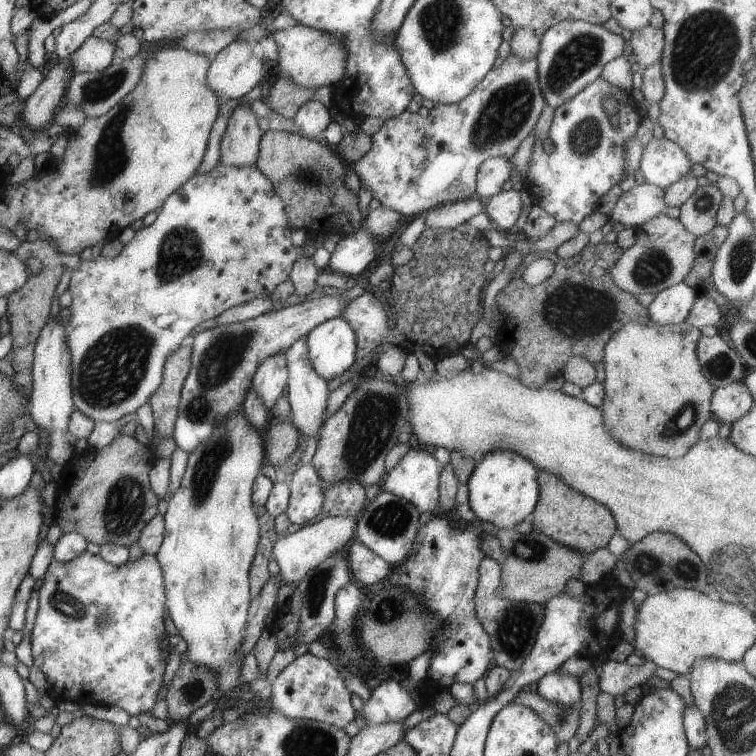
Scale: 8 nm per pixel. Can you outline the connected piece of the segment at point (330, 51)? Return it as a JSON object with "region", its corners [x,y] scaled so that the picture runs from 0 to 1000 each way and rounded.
{"region":[[[401,32],[368,38],[358,45],[366,62],[366,85],[369,101],[380,103],[396,116],[417,116],[421,114],[442,115],[456,98],[456,66],[448,58],[448,50],[438,45],[422,42],[417,37],[406,37]]]}

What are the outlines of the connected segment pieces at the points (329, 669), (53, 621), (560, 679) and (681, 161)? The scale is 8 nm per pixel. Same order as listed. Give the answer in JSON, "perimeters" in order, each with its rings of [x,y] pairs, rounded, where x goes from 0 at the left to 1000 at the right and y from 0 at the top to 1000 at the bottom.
{"perimeters":[[[[403,864],[389,870],[358,901],[354,931],[364,942],[372,942],[382,952],[401,950],[454,964],[460,955],[468,952],[471,944],[462,923],[464,919],[456,909],[456,902],[438,874]]],[[[110,729],[91,743],[67,739],[49,780],[50,803],[40,836],[42,878],[57,890],[61,917],[77,929],[93,922],[102,931],[160,937],[169,947],[200,939],[216,901],[220,874],[213,870],[213,841],[218,839],[218,783],[205,733],[173,735],[160,749],[139,743],[131,733]]],[[[739,884],[718,892],[709,901],[708,915],[724,926],[737,929],[742,934],[765,934],[767,931],[767,910],[765,897],[753,894],[753,889],[742,889]]],[[[864,181],[852,193],[845,214],[844,225],[852,241],[876,250],[911,230],[915,217],[899,193],[888,185]]]]}

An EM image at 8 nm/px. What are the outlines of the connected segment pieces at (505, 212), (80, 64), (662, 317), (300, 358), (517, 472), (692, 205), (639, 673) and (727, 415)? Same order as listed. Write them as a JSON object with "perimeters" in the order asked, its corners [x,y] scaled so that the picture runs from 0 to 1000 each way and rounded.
{"perimeters":[[[[660,253],[640,267],[642,280],[653,302],[663,307],[677,306],[690,275],[687,253]]],[[[118,46],[107,61],[93,71],[94,93],[98,97],[131,95],[148,83],[149,66],[152,60],[144,52]]],[[[903,372],[868,386],[856,407],[860,426],[870,430],[901,427],[919,397],[919,386]]],[[[405,443],[396,446],[380,463],[377,464],[377,476],[380,476],[380,519],[378,525],[384,537],[382,557],[393,567],[396,574],[406,577],[411,585],[419,582],[419,569],[425,566],[425,561],[430,556],[430,542],[433,534],[433,524],[435,517],[433,515],[433,505],[422,500],[414,487],[409,474],[406,474],[406,454]]],[[[644,598],[631,606],[631,612],[616,638],[619,646],[618,665],[630,688],[647,690],[659,700],[679,698],[702,679],[712,660],[709,622],[700,608],[679,598]]],[[[943,242],[922,247],[910,263],[897,272],[897,290],[906,304],[914,307],[918,313],[938,307],[938,303],[947,298],[946,283],[954,262],[954,254]]],[[[802,873],[795,881],[790,907],[794,915],[811,922],[815,918],[829,915],[837,907],[848,909],[849,905],[869,886],[866,878],[852,873],[848,881],[832,881],[827,874]]],[[[972,504],[943,515],[938,542],[951,560],[967,562],[997,536],[996,525],[983,505]]]]}

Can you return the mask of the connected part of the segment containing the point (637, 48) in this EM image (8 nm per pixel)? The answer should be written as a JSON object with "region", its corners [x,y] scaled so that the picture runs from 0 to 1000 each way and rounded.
{"region":[[[856,32],[847,38],[836,40],[831,56],[841,83],[848,91],[861,87],[874,77],[878,48],[872,37]]]}

